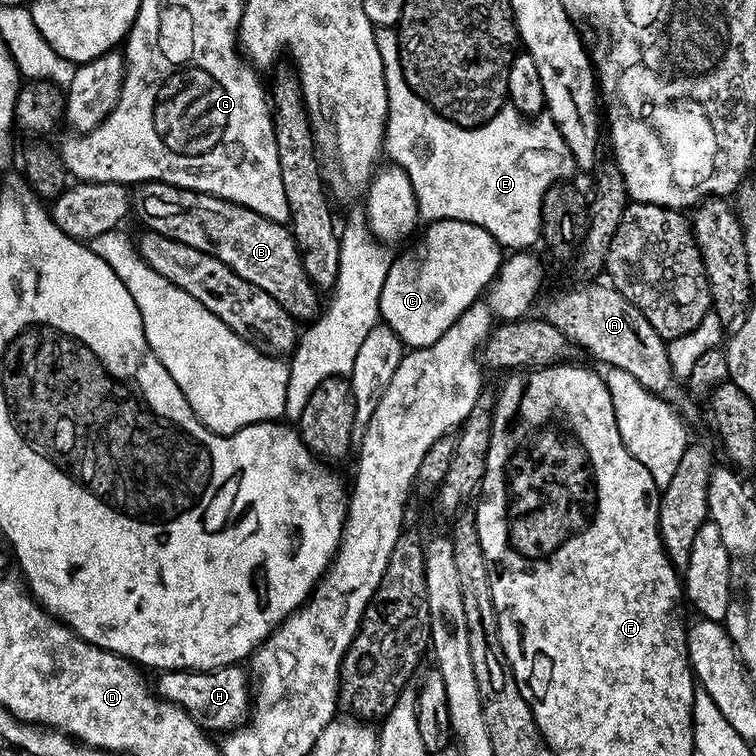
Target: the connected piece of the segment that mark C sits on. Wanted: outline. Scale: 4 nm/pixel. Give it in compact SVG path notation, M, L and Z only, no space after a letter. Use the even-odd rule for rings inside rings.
M434 220L427 227L424 244L393 259L382 286L379 319L409 349L438 342L453 322L481 299L502 263L502 246L482 226L461 220Z

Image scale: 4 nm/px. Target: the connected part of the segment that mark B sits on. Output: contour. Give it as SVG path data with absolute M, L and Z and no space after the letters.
M150 180L141 184L134 192L134 212L140 215L143 227L150 232L157 232L174 242L186 242L186 246L194 246L230 266L234 274L246 278L254 286L266 290L281 306L289 312L297 322L312 322L321 311L321 293L312 285L306 270L302 266L300 251L291 231L283 224L275 224L270 218L258 214L241 204L211 196L205 192L195 192L192 188L179 188L173 184L161 184L158 180Z

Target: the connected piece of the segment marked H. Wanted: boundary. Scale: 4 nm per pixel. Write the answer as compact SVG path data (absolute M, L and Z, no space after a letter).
M228 665L206 672L187 672L184 669L166 670L157 675L159 678L157 681L155 680L154 688L157 695L163 697L164 700L172 701L180 708L186 709L187 713L194 718L196 724L205 731L222 730L221 732L226 732L243 725L247 721L252 708L250 680L247 673L244 674L242 669L243 667L239 665Z

